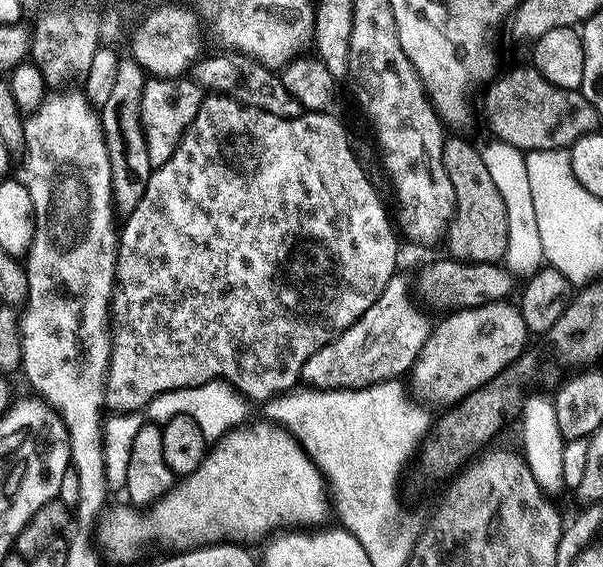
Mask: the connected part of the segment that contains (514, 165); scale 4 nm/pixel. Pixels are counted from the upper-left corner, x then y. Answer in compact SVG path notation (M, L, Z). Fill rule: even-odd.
M497 140L491 143L491 146L483 147L480 153L488 164L488 172L492 172L492 180L496 180L496 188L500 188L500 196L504 196L508 212L508 248L504 265L515 279L526 280L537 274L544 262L540 228L536 228L536 208L532 204L532 188L528 185L526 159L523 151L512 144Z

